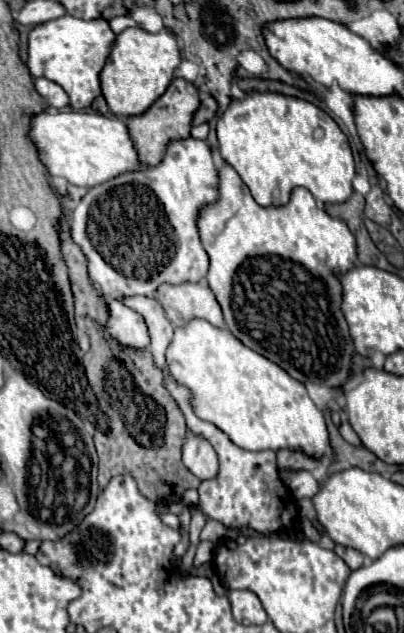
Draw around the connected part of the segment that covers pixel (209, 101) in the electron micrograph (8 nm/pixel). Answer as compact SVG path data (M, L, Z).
M203 94L203 96L201 96L201 106L199 106L199 110L195 112L193 124L199 126L199 124L209 122L209 120L215 116L215 112L217 112L217 102L215 102L209 94Z

